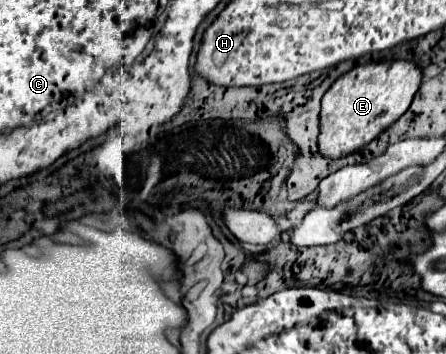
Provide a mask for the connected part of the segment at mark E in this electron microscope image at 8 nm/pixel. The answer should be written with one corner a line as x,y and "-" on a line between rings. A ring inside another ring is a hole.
405,59
357,65
355,69
339,77
339,81
335,81
321,99
319,113
321,155
325,155
327,159
341,159
363,149
407,111
419,85
421,85
419,69
415,67
415,63

